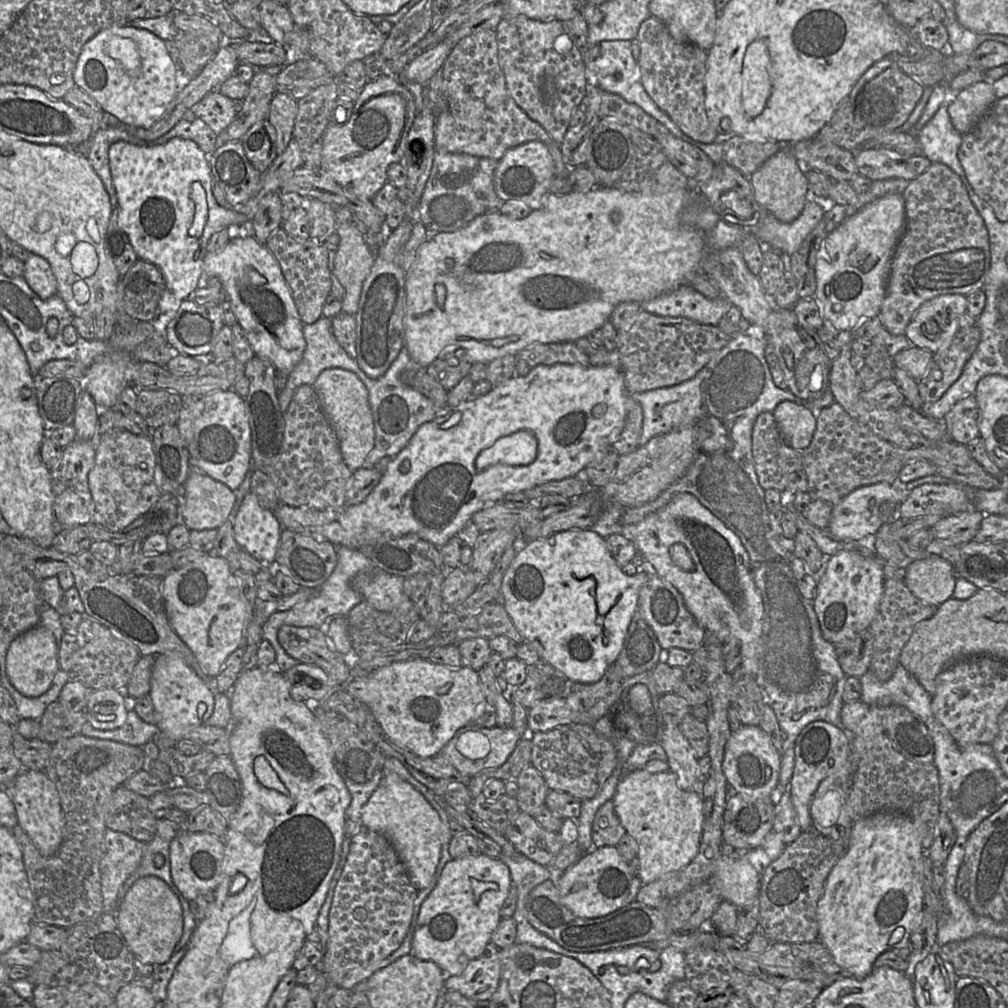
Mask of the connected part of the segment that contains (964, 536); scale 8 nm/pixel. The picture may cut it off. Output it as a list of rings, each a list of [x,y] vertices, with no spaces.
[[[968,510],[939,520],[930,530],[933,538],[961,546],[973,540],[983,518],[980,511]]]

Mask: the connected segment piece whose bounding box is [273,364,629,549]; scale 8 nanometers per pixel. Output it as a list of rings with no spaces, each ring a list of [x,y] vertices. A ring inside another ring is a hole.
[[[554,364],[554,365],[537,365],[532,368],[526,376],[515,376],[497,386],[486,395],[481,397],[471,397],[466,401],[461,402],[457,407],[452,407],[448,413],[436,417],[430,422],[421,424],[414,435],[409,440],[405,448],[403,448],[396,456],[392,457],[389,462],[386,471],[382,474],[379,483],[367,496],[367,498],[360,504],[346,505],[340,510],[316,510],[309,507],[294,507],[283,503],[273,511],[276,518],[279,520],[283,528],[290,529],[300,534],[310,536],[317,541],[329,541],[335,546],[344,545],[352,549],[358,549],[365,541],[370,540],[376,534],[380,534],[384,531],[390,531],[394,535],[404,535],[408,533],[416,534],[423,540],[426,540],[436,547],[441,547],[447,543],[447,541],[456,536],[456,534],[471,521],[472,515],[485,508],[488,505],[497,503],[506,494],[523,492],[524,490],[539,486],[548,481],[562,480],[564,478],[577,476],[581,470],[585,470],[588,464],[590,464],[596,455],[608,446],[612,446],[613,443],[620,436],[626,421],[626,397],[628,392],[626,391],[625,382],[622,373],[613,366],[582,366],[579,364],[567,365],[567,364]],[[602,404],[606,407],[606,411],[603,416],[595,417],[592,413],[594,406]],[[453,412],[460,412],[460,422],[447,430],[440,428],[440,425],[445,422]],[[526,430],[531,432],[538,443],[538,452],[536,459],[528,465],[505,465],[495,464],[488,466],[482,471],[478,471],[476,468],[476,459],[479,454],[490,448],[497,439],[513,434],[517,431]]]

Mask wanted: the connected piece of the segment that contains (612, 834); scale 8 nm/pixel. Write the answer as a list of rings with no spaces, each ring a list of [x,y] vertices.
[[[608,800],[597,811],[592,824],[593,848],[617,846],[626,830],[621,824],[612,800]]]

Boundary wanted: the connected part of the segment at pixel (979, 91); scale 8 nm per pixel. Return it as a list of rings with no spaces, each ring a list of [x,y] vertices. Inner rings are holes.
[[[981,81],[961,90],[947,105],[951,122],[962,135],[969,132],[996,102],[992,83]]]

